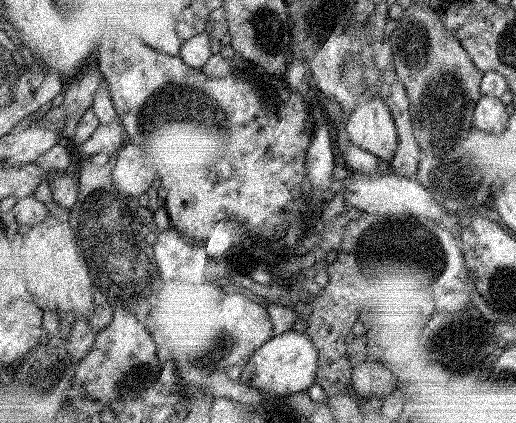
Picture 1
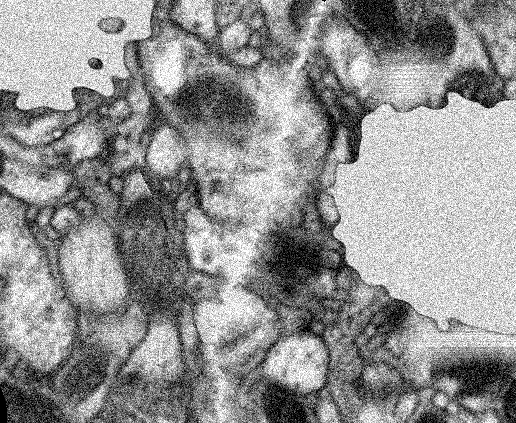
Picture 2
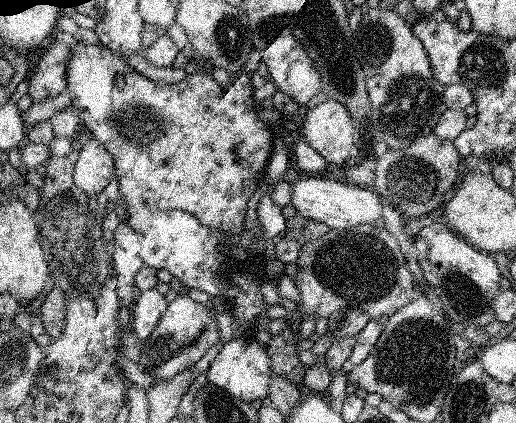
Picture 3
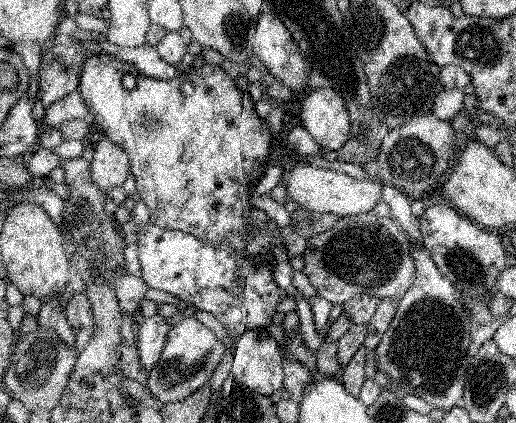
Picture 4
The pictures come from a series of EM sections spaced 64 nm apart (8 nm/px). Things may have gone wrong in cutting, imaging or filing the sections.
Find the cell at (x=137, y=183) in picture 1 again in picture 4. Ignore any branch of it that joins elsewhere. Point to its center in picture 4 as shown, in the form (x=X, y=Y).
(x=110, y=165)

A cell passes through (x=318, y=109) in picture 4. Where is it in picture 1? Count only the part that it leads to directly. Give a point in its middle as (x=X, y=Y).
(x=373, y=129)

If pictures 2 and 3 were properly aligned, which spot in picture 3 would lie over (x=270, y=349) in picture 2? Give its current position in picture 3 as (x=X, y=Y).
(x=213, y=359)

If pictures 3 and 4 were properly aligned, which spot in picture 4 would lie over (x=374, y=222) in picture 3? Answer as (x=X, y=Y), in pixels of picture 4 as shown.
(x=378, y=209)

